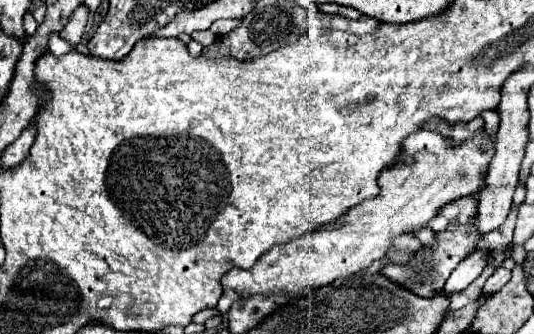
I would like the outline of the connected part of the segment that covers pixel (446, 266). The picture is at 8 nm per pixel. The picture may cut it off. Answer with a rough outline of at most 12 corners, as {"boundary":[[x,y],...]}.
{"boundary":[[518,208],[478,240],[476,220],[438,232],[406,266],[382,274],[432,296],[474,250],[512,242]]}

